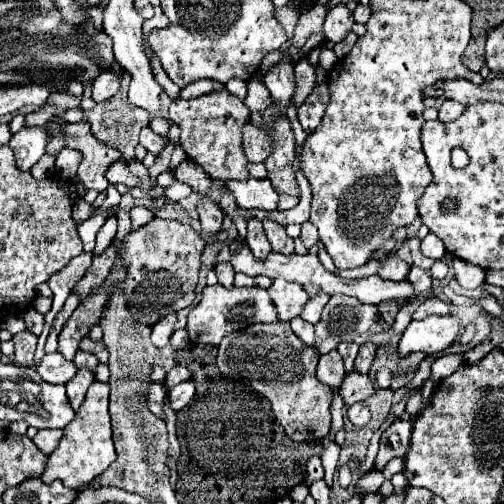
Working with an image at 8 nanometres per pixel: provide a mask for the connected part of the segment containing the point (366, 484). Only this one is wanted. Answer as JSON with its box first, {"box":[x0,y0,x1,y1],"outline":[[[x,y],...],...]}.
{"box":[358,470,384,493],"outline":[[[372,470],[361,478],[358,487],[371,493],[378,493],[383,482],[384,476],[382,472]]]}

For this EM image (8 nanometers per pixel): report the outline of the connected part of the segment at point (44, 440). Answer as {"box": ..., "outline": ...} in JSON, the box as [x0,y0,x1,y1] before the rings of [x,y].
{"box":[34,430,62,454],"outline":[[[38,430],[38,434],[34,436],[34,444],[44,454],[52,454],[56,450],[60,438],[62,438],[62,430]]]}

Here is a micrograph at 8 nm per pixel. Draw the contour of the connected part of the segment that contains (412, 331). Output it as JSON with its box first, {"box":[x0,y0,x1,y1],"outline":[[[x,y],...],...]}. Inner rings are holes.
{"box":[398,316,460,356],"outline":[[[456,316],[444,318],[426,318],[422,322],[412,320],[404,330],[398,342],[398,354],[408,356],[412,352],[434,354],[438,350],[446,350],[452,342],[456,342],[460,322]]]}

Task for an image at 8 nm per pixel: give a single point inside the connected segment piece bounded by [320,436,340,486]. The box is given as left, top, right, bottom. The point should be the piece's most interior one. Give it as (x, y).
(330, 451)

